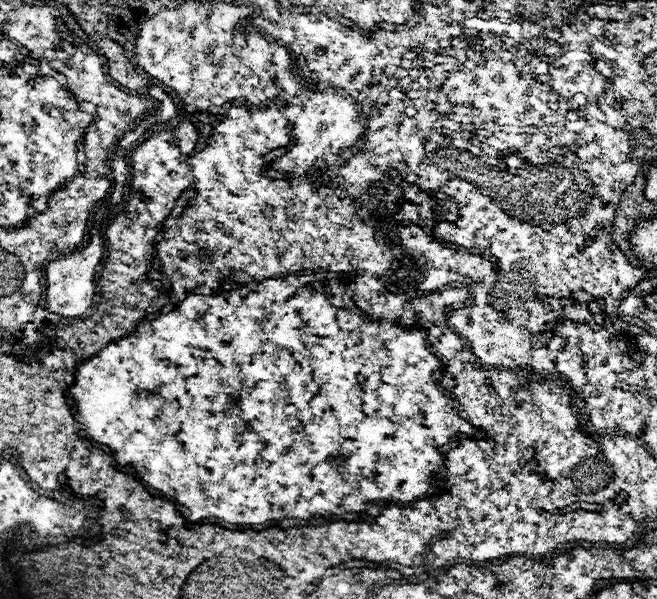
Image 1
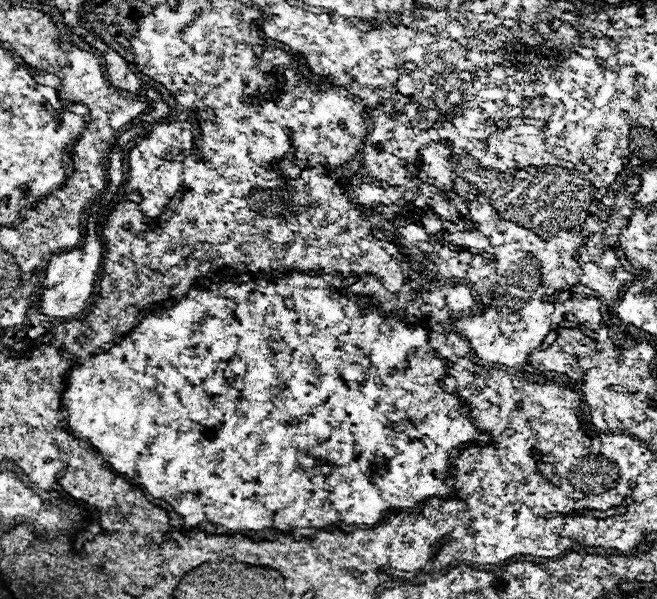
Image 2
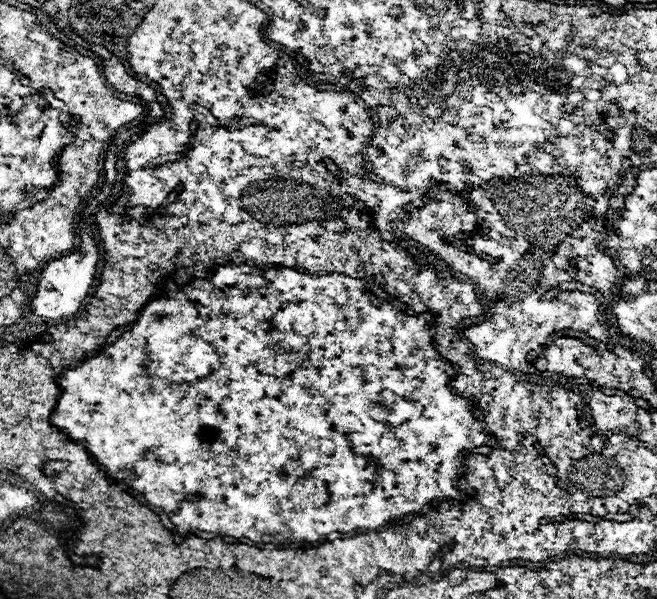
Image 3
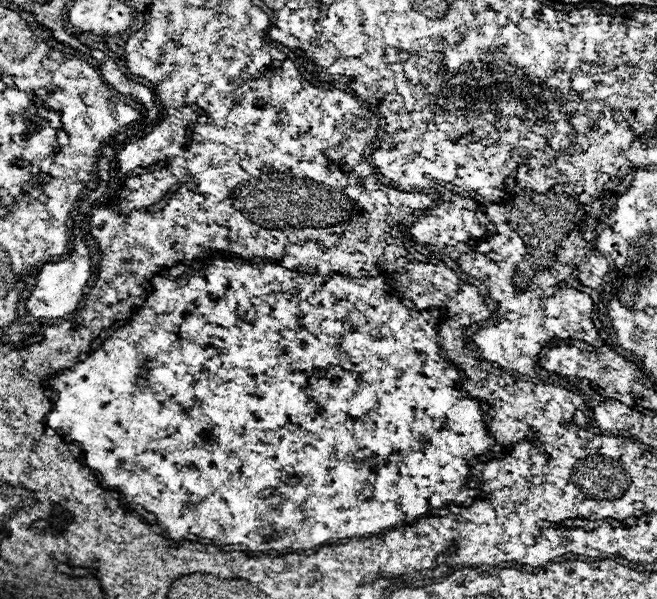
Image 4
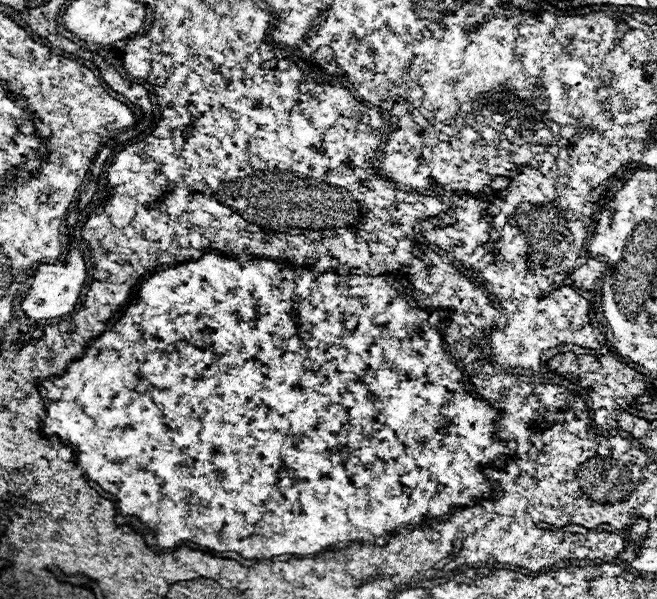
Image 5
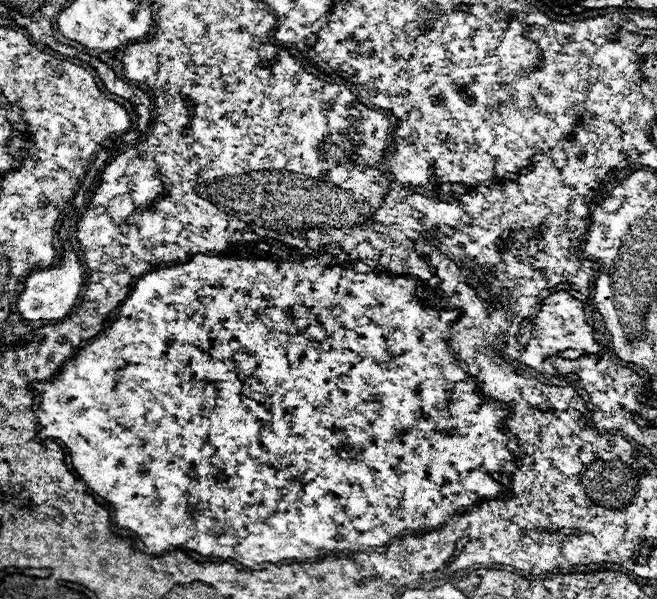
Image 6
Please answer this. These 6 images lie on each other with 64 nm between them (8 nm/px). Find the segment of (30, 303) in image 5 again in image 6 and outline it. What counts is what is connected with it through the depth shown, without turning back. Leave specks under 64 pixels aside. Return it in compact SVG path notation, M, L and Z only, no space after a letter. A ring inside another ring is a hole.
M71 246L64 253L62 264L40 270L40 274L32 274L26 280L26 286L20 292L16 302L16 308L24 320L58 320L58 318L64 318L76 304L82 288L82 280L84 280L82 268Z

